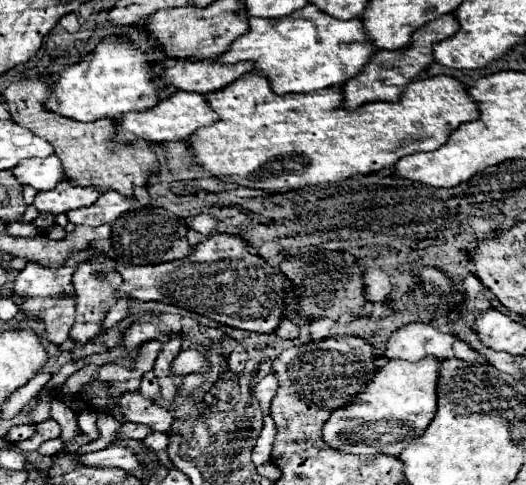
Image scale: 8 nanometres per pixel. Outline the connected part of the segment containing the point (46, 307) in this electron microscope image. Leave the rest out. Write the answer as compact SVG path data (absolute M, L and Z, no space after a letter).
M76 294L58 296L58 298L30 298L22 304L26 314L40 316L46 322L48 340L54 344L62 344L68 340L70 328L76 318Z

